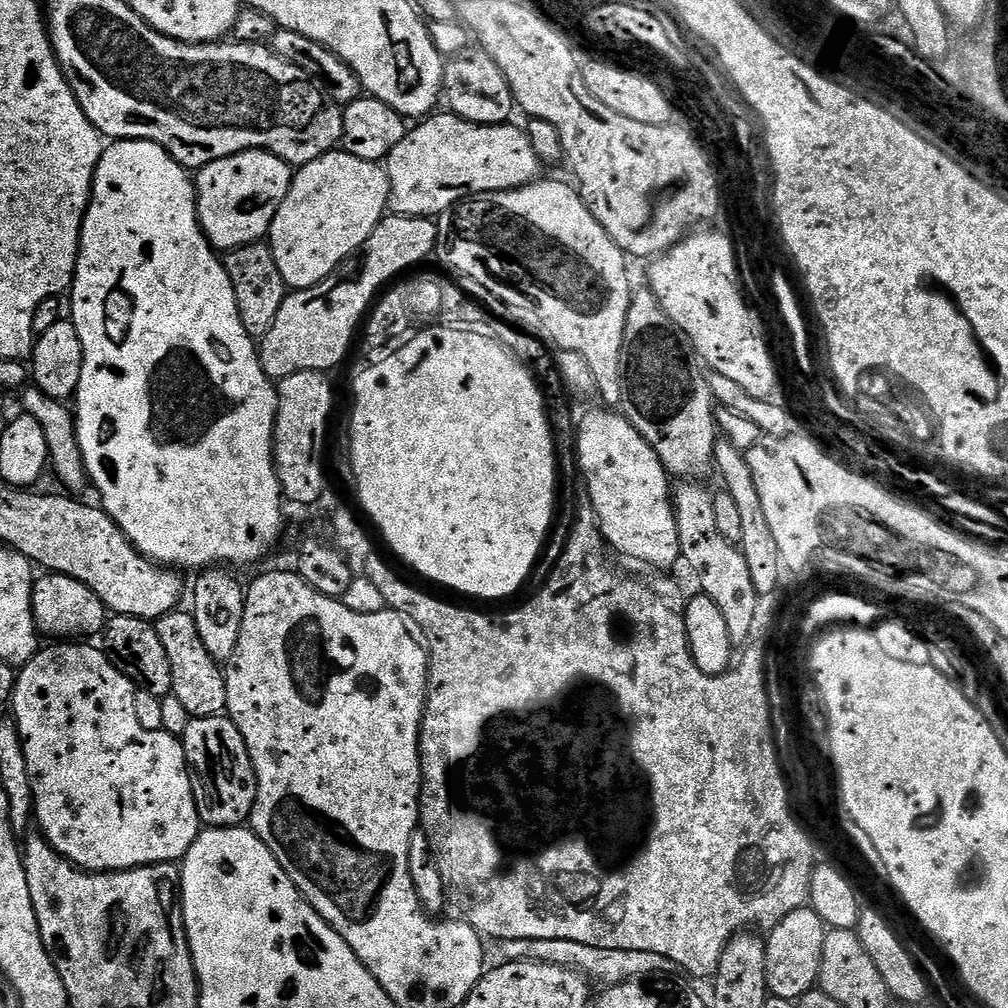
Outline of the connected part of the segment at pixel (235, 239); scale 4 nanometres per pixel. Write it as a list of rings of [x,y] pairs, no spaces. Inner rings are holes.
[[[248,149],[231,155],[230,158],[216,159],[197,171],[196,185],[197,216],[209,244],[220,252],[229,252],[242,245],[261,241],[272,226],[277,207],[285,200],[292,184],[293,167],[285,160],[264,149]]]

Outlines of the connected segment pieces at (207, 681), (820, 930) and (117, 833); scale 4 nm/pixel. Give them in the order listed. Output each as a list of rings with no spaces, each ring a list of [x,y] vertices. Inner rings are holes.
[[[177,610],[167,612],[162,619],[155,621],[158,638],[162,638],[162,646],[166,646],[166,658],[170,658],[170,674],[172,675],[171,695],[182,702],[182,707],[192,718],[210,718],[221,715],[227,709],[225,669],[206,651],[206,645],[198,634],[198,626],[194,622],[191,611]]]
[[[805,906],[786,914],[778,926],[774,926],[764,940],[766,950],[766,982],[771,995],[799,1002],[817,987],[822,970],[822,946],[826,946],[829,929],[818,918],[812,907]]]
[[[60,642],[57,648],[41,647],[36,655],[19,669],[15,688],[12,692],[10,709],[16,722],[16,728],[24,743],[26,754],[26,770],[33,790],[34,820],[40,823],[39,831],[48,845],[65,860],[86,872],[125,872],[127,868],[141,868],[147,864],[170,864],[183,861],[190,846],[202,831],[198,806],[194,802],[192,779],[188,773],[188,763],[184,753],[184,745],[169,732],[157,730],[155,727],[144,728],[140,721],[140,712],[136,709],[138,689],[132,685],[130,678],[122,674],[110,662],[107,652],[99,647],[91,648],[88,642]]]

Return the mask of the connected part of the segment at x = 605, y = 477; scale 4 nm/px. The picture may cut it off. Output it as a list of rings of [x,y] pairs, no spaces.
[[[616,410],[592,412],[583,421],[579,421],[576,430],[576,463],[579,475],[584,475],[584,484],[588,487],[587,500],[600,523],[600,532],[604,543],[613,553],[621,552],[632,560],[645,560],[652,568],[668,568],[675,560],[681,559],[678,546],[678,522],[676,511],[672,509],[673,489],[668,488],[670,477],[658,454],[638,434],[638,430],[629,422],[628,417]]]

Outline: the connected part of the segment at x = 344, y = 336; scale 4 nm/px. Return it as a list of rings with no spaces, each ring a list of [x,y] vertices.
[[[385,215],[363,246],[359,257],[360,273],[357,276],[339,280],[339,275],[333,274],[313,288],[289,291],[282,306],[278,306],[278,318],[274,318],[274,326],[270,326],[258,344],[260,365],[265,374],[273,382],[279,382],[290,378],[290,374],[328,374],[331,368],[338,367],[347,358],[348,347],[352,339],[353,344],[357,339],[358,329],[369,315],[381,289],[404,274],[399,272],[422,263],[427,256],[431,257],[435,253],[436,225],[437,221],[427,216]]]

